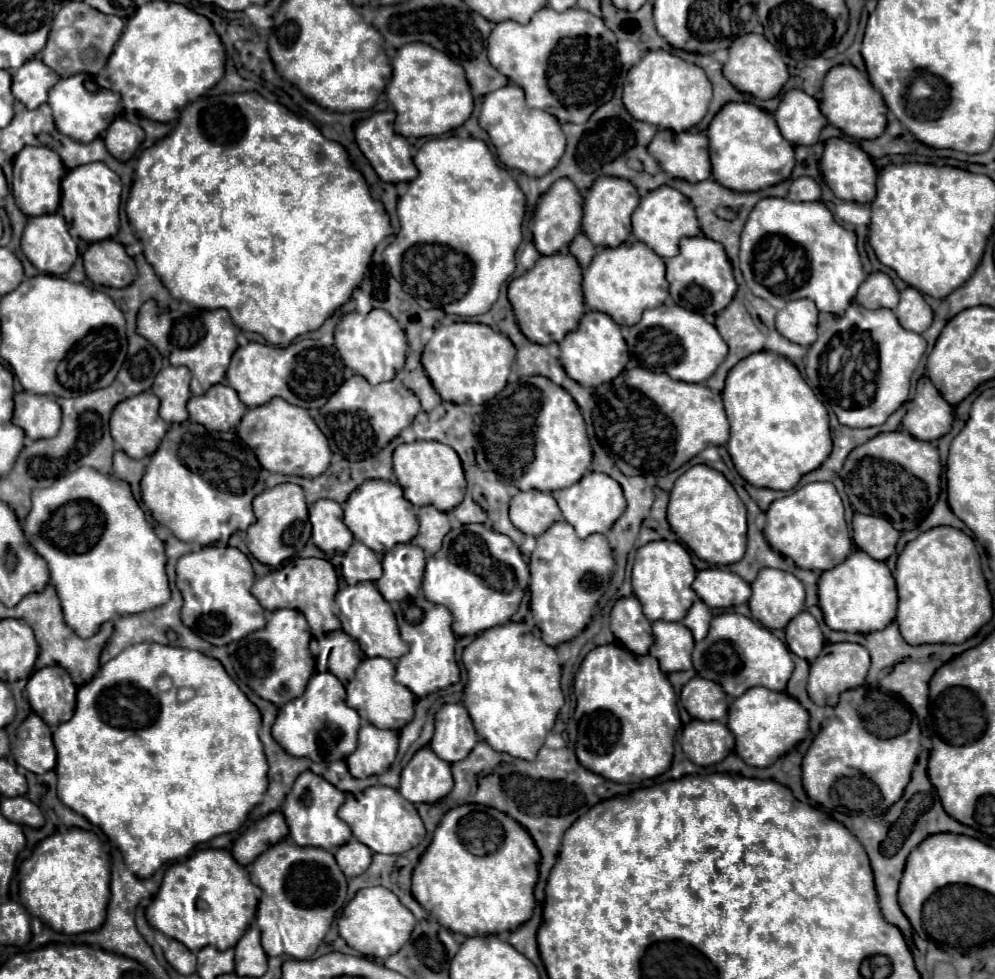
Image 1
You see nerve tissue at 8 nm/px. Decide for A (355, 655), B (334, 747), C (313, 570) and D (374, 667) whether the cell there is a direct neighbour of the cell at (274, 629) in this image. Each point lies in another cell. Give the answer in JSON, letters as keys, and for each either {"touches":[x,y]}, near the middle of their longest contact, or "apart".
{"A":{"touches":[311,654]},"B":{"touches":[301,693]},"C":{"touches":[299,612]},"D":"apart"}

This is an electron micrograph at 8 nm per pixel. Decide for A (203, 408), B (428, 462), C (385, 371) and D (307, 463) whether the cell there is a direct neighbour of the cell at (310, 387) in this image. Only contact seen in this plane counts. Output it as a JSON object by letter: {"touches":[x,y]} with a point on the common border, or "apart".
{"A":{"touches":[237,394]},"B":"apart","C":{"touches":[340,357]},"D":{"touches":[285,400]}}

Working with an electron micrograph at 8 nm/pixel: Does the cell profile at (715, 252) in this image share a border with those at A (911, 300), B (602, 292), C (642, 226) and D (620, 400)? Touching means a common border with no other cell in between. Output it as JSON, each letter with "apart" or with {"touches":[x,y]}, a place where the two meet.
{"A":"apart","B":{"touches":[666,279]},"C":{"touches":[678,244]},"D":"apart"}

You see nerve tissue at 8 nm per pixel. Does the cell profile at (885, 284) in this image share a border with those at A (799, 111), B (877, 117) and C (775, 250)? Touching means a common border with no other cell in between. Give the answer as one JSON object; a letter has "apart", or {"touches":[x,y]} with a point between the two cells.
{"A":"apart","B":"apart","C":{"touches":[859,287]}}

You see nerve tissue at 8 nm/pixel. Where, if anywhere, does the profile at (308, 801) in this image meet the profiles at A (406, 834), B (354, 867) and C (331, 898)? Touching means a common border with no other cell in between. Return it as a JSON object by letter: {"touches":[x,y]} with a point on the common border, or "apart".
{"A":{"touches":[344,820]},"B":{"touches":[343,844]},"C":{"touches":[309,845]}}

